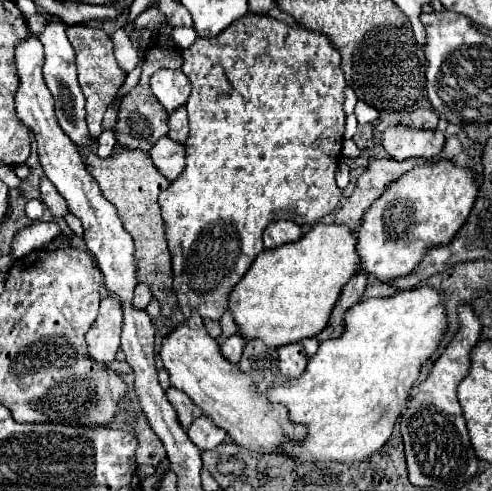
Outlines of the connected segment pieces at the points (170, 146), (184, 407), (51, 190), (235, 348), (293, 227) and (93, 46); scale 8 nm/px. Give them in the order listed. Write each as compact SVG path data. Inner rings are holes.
M161 138L153 150L149 152L151 160L159 168L159 172L173 182L185 168L185 148L179 142L173 142L171 138Z
M169 388L169 390L167 390L167 398L169 398L169 402L173 404L173 408L175 408L177 416L179 416L179 422L181 422L181 426L183 426L185 430L191 426L191 422L193 422L195 418L201 416L201 408L195 406L195 404L191 402L191 398L189 398L183 390Z
M47 176L41 178L41 200L43 204L51 210L51 214L55 218L63 218L67 214L67 206L65 206L65 200L61 198L61 194L57 192L57 188L51 184L51 180Z
M233 334L233 336L229 336L223 344L221 344L221 352L223 352L223 356L229 360L229 362L239 362L239 358L241 358L241 354L243 354L243 348L245 348L245 338L241 336L241 334Z
M291 220L271 222L265 228L265 234L263 234L263 242L265 242L267 250L283 246L283 244L289 244L289 242L295 242L299 238L301 238L301 228L297 224L293 224Z
M81 24L69 26L67 28L67 38L75 48L77 54L77 72L79 72L79 84L81 90L87 98L87 124L89 124L89 132L93 138L99 138L101 134L101 122L103 122L103 114L109 108L109 104L113 102L119 86L125 80L125 72L119 68L115 56L113 56L113 42L111 38L101 30L101 28L87 28Z

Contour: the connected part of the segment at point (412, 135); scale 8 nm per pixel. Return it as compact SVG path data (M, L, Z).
M389 124L381 136L381 146L391 158L407 160L413 156L433 158L441 152L445 144L443 132L435 130L415 130L401 124Z

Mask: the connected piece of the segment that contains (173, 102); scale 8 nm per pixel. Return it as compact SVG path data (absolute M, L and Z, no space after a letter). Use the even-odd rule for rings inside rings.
M159 70L151 76L151 90L161 102L161 106L171 114L173 110L185 106L191 86L189 78L181 74L181 70Z

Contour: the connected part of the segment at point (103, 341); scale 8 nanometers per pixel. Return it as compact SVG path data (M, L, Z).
M107 296L101 300L99 316L91 330L87 332L89 356L97 362L113 362L119 350L119 334L121 334L123 310L121 302L115 296Z

